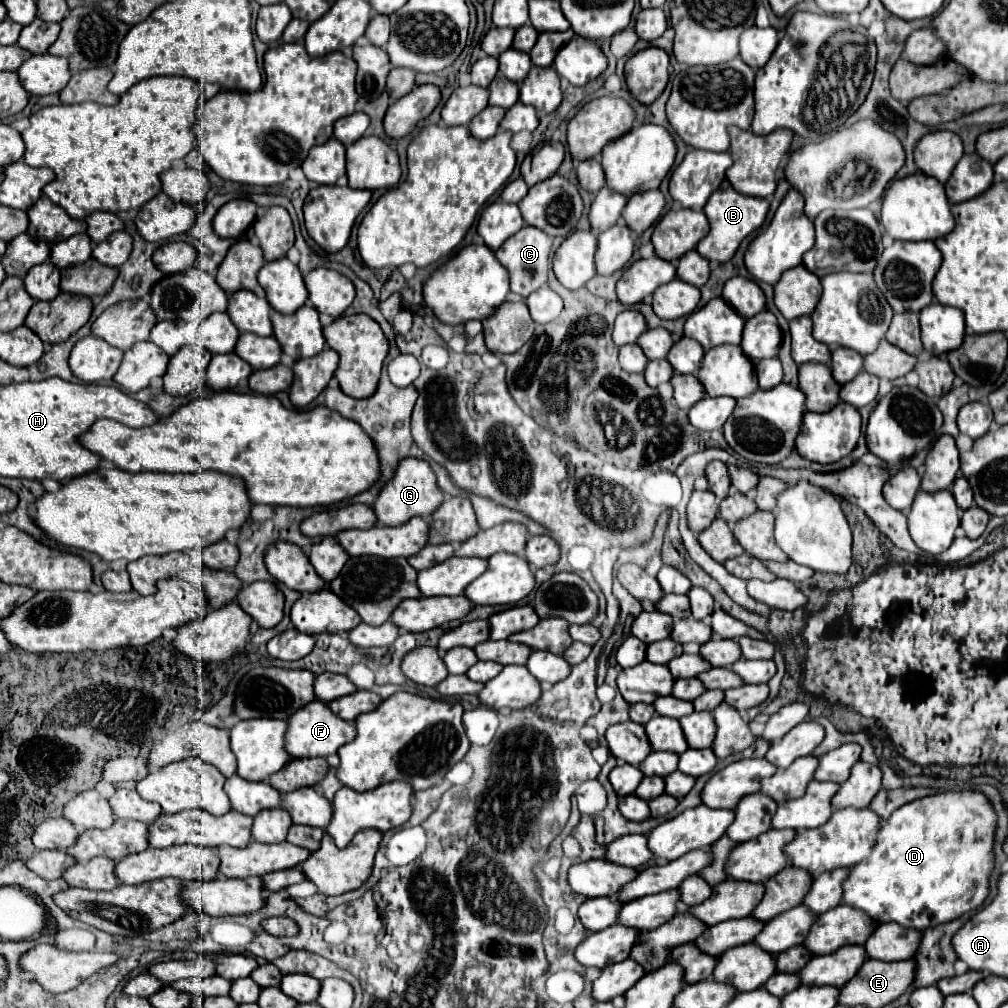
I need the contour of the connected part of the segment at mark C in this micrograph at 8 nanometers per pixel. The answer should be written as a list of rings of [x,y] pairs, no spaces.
[[[524,226],[516,236],[510,236],[498,250],[496,258],[498,262],[508,270],[510,276],[510,290],[514,294],[520,294],[526,298],[534,290],[546,284],[548,280],[548,266],[550,266],[550,250],[552,250],[552,238],[534,226]]]

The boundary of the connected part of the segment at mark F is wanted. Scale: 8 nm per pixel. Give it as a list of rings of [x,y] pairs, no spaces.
[[[314,700],[312,704],[300,708],[300,712],[288,718],[286,750],[292,758],[326,758],[330,754],[336,754],[340,746],[352,742],[352,738],[356,738],[354,724],[342,720],[326,704]]]

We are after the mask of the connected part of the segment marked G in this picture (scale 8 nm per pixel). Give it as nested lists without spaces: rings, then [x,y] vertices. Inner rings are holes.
[[[406,458],[406,460],[400,460],[394,478],[380,492],[374,504],[374,512],[378,516],[378,522],[382,522],[384,526],[400,526],[400,524],[406,524],[414,516],[430,516],[444,500],[446,496],[438,488],[436,474],[430,468],[430,464],[426,460]]]

